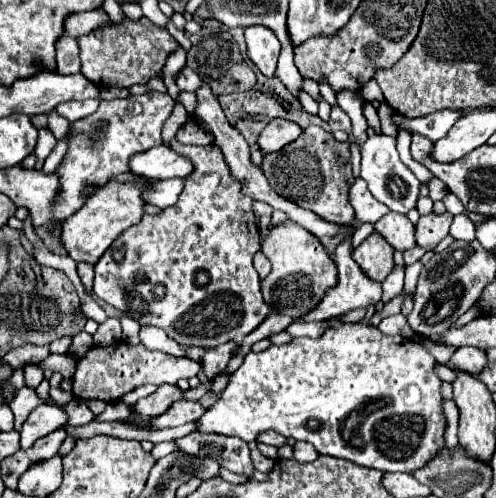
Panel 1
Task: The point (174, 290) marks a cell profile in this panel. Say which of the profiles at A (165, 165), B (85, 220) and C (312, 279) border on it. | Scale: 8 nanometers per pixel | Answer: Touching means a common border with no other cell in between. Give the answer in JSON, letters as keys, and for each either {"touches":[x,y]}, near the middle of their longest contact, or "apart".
{"A":{"touches":[184,156]},"B":{"touches":[116,238]},"C":{"touches":[262,296]}}

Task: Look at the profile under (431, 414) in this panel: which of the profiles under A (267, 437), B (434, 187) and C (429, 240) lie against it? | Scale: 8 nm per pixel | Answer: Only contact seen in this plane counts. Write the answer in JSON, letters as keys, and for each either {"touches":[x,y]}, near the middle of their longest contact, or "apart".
{"A":{"touches":[272,430]},"B":"apart","C":"apart"}

